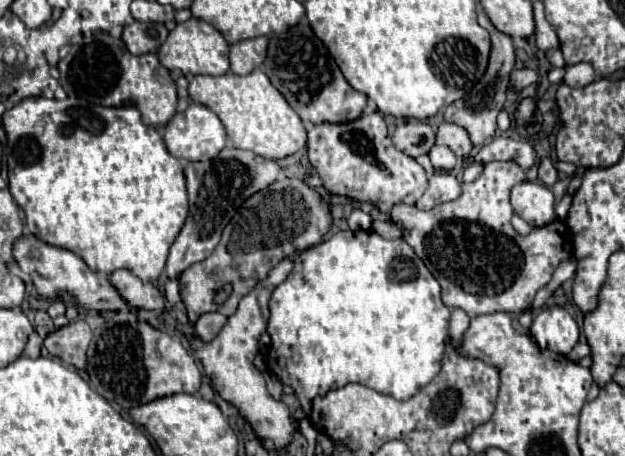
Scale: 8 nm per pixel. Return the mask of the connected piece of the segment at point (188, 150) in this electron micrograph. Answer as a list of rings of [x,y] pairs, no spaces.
[[[190,103],[186,111],[176,113],[164,127],[164,143],[166,149],[178,157],[178,159],[188,159],[188,161],[204,161],[212,159],[212,155],[218,155],[224,145],[226,145],[226,131],[220,119],[204,105],[200,103]]]

